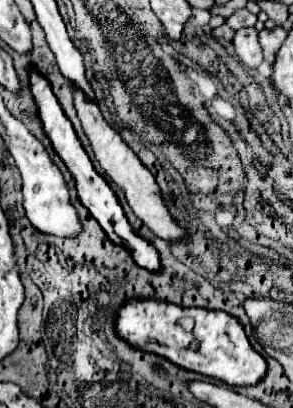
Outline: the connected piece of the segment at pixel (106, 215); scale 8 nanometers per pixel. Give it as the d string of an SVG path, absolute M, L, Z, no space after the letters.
M34 65L28 69L28 75L30 75L30 93L32 93L34 101L36 101L36 109L38 109L38 117L40 117L42 129L44 129L46 137L50 139L54 151L60 155L60 159L64 161L64 165L66 165L68 171L72 173L72 177L74 177L74 181L76 181L76 191L78 191L78 197L80 197L82 205L84 205L84 207L92 213L92 217L100 223L100 227L106 231L106 235L108 235L110 241L114 241L116 245L124 245L124 247L132 253L134 261L138 261L138 265L142 265L142 267L146 267L146 269L158 271L158 265L160 265L158 251L156 251L150 243L146 243L144 239L140 239L140 237L134 233L134 229L130 229L130 223L128 223L128 219L126 219L126 215L124 215L124 211L122 211L122 207L120 207L114 191L110 189L110 185L106 183L106 179L102 179L102 177L96 173L96 169L92 167L92 161L88 159L84 147L80 145L80 139L76 137L74 127L72 127L72 123L68 121L68 117L64 115L64 111L62 111L56 95L52 93L52 87L48 85L48 79L42 77Z

